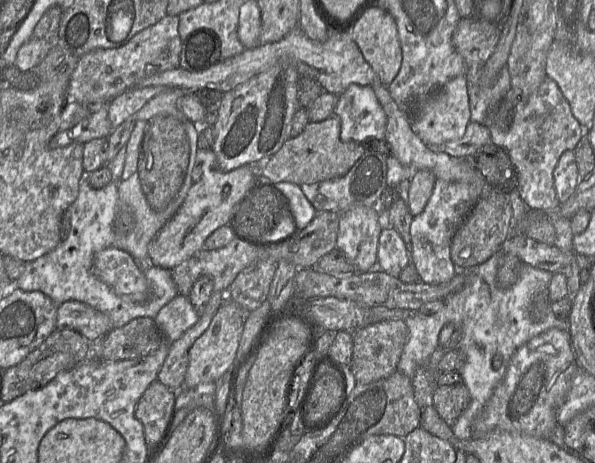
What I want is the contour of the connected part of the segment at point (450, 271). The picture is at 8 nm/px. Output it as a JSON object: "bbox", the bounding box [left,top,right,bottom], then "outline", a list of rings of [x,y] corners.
{"bbox":[410,178,487,284],"outline":[[[482,178],[469,183],[435,180],[432,194],[424,210],[414,216],[410,226],[412,262],[421,282],[440,284],[449,281],[456,275],[458,268],[450,256],[452,238],[486,186],[487,182]]]}

